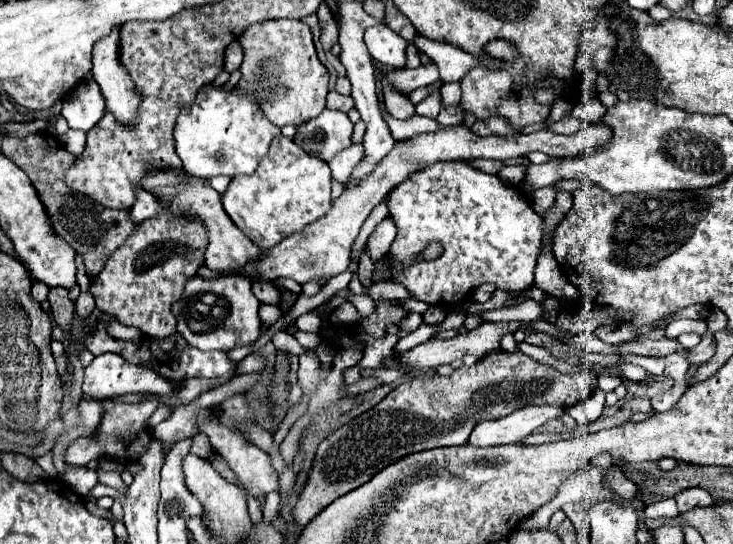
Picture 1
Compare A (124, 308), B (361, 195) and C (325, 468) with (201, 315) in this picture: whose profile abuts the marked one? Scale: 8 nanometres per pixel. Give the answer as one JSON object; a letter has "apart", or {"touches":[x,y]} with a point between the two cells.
{"A":{"touches":[179,299]},"B":{"touches":[245,276]},"C":"apart"}

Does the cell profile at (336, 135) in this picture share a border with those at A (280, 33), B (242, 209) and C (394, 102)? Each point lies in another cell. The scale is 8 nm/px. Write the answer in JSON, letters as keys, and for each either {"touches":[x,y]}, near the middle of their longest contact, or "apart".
{"A":{"touches":[311,119]},"B":{"touches":[308,152]},"C":"apart"}

